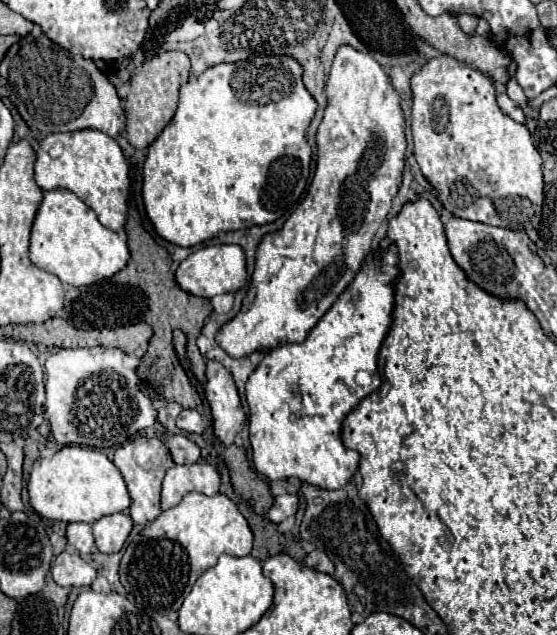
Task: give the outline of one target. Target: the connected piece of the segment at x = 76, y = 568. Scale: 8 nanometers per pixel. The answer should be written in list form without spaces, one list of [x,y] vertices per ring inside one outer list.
[[[63,551],[51,565],[51,573],[61,587],[87,587],[95,581],[95,567],[79,557],[79,553]]]

